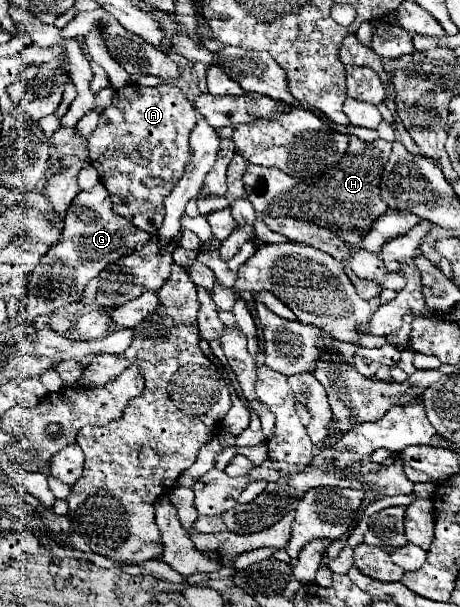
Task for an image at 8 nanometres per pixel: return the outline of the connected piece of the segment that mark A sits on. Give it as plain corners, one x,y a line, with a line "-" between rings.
129,84
123,90
117,90
113,102
107,110
103,110
97,128
89,134
89,162
99,172
101,182
113,200
113,210
149,234
157,234
163,224
163,200
173,190
181,172
185,170
185,162
189,162
189,132
197,120
197,112
193,112
193,104
185,98
185,94
173,84
159,84
155,88
143,88
137,84

